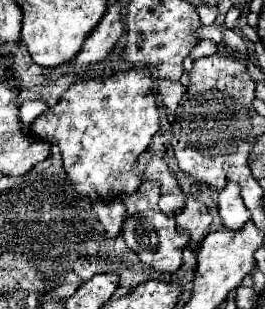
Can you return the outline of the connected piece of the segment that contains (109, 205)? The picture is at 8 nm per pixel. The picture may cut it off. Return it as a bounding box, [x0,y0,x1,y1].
[93,198,125,238]

